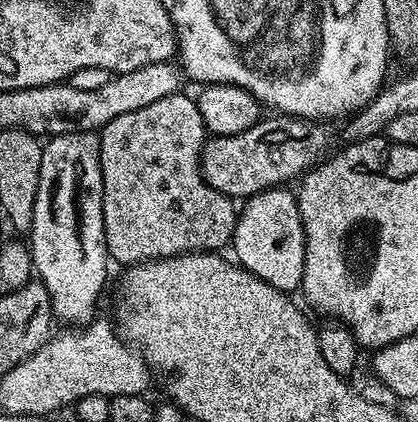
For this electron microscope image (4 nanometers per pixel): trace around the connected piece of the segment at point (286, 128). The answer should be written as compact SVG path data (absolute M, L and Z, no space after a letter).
M281 114L271 118L275 119L260 118L245 133L208 138L201 152L201 170L210 187L223 195L250 197L258 191L286 184L286 179L294 175L302 176L324 154L322 151L331 139L326 122Z

